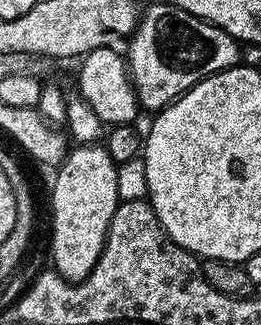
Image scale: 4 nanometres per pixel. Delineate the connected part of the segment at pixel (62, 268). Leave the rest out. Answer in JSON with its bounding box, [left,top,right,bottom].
[49,142,120,280]

